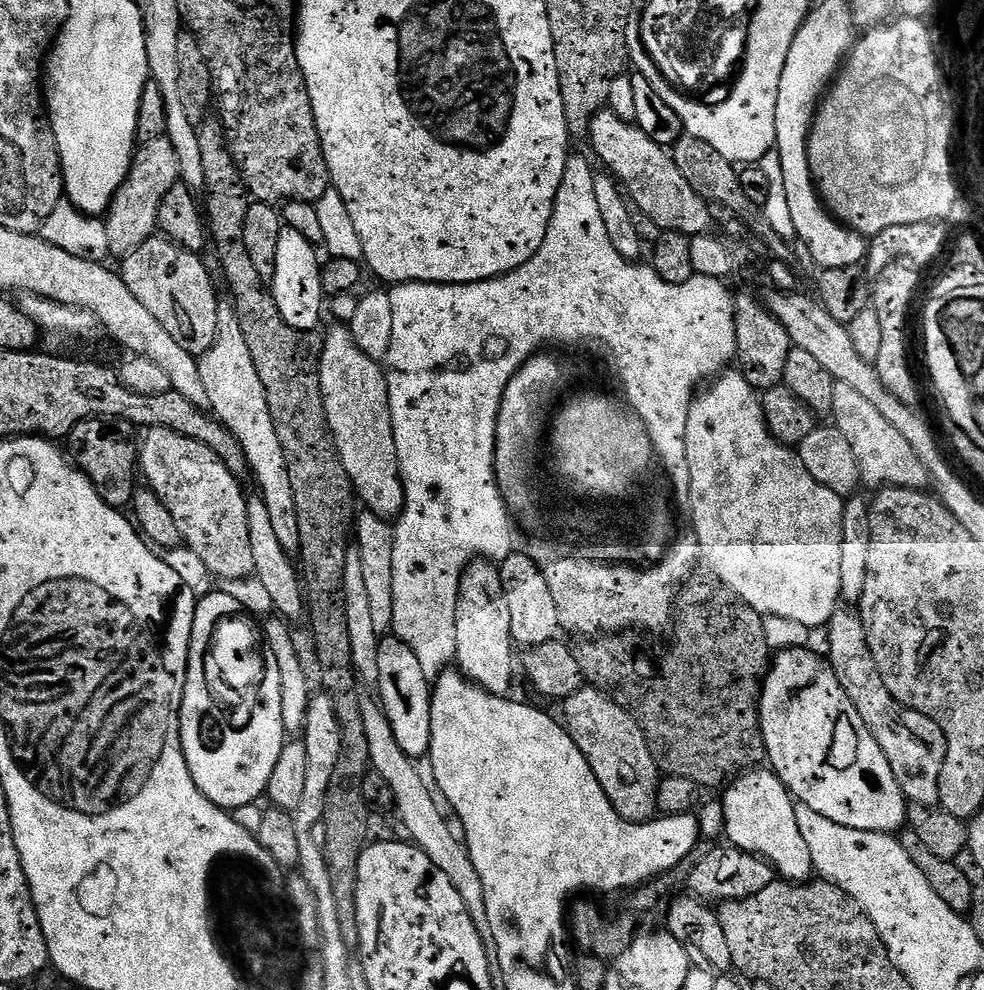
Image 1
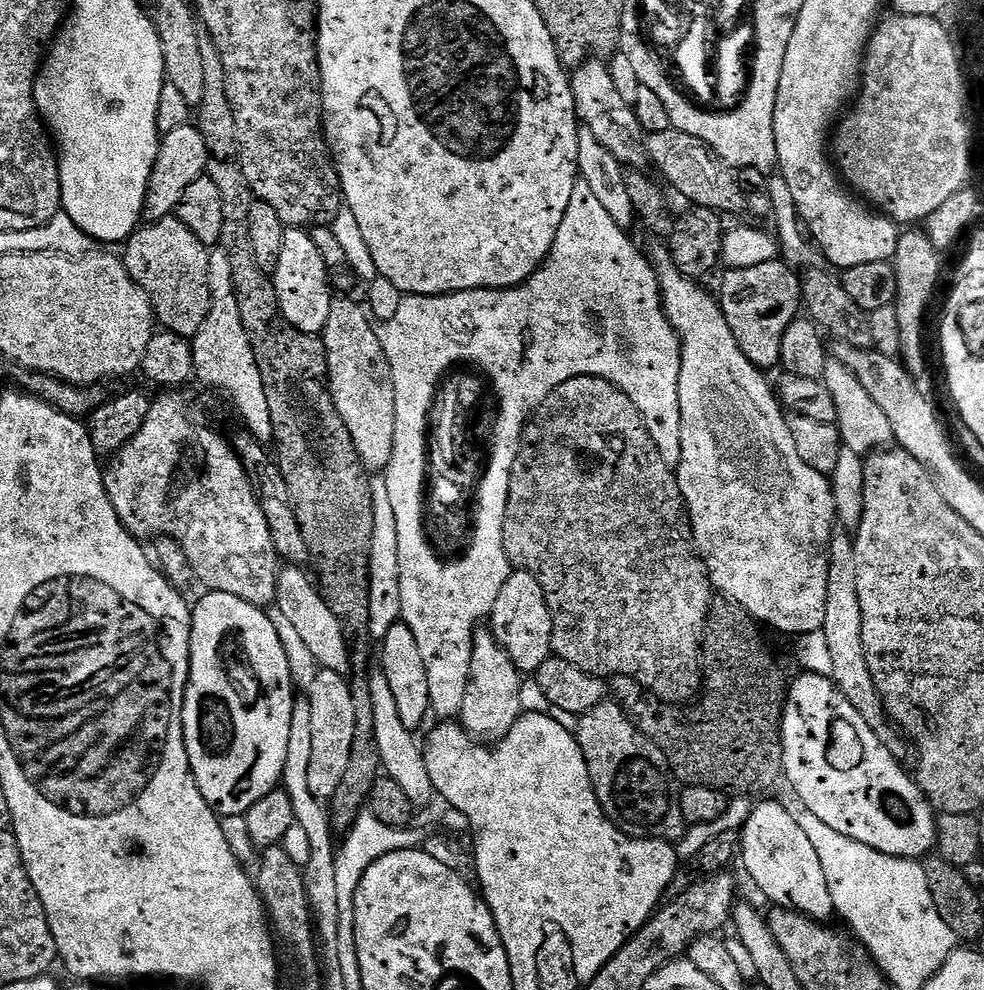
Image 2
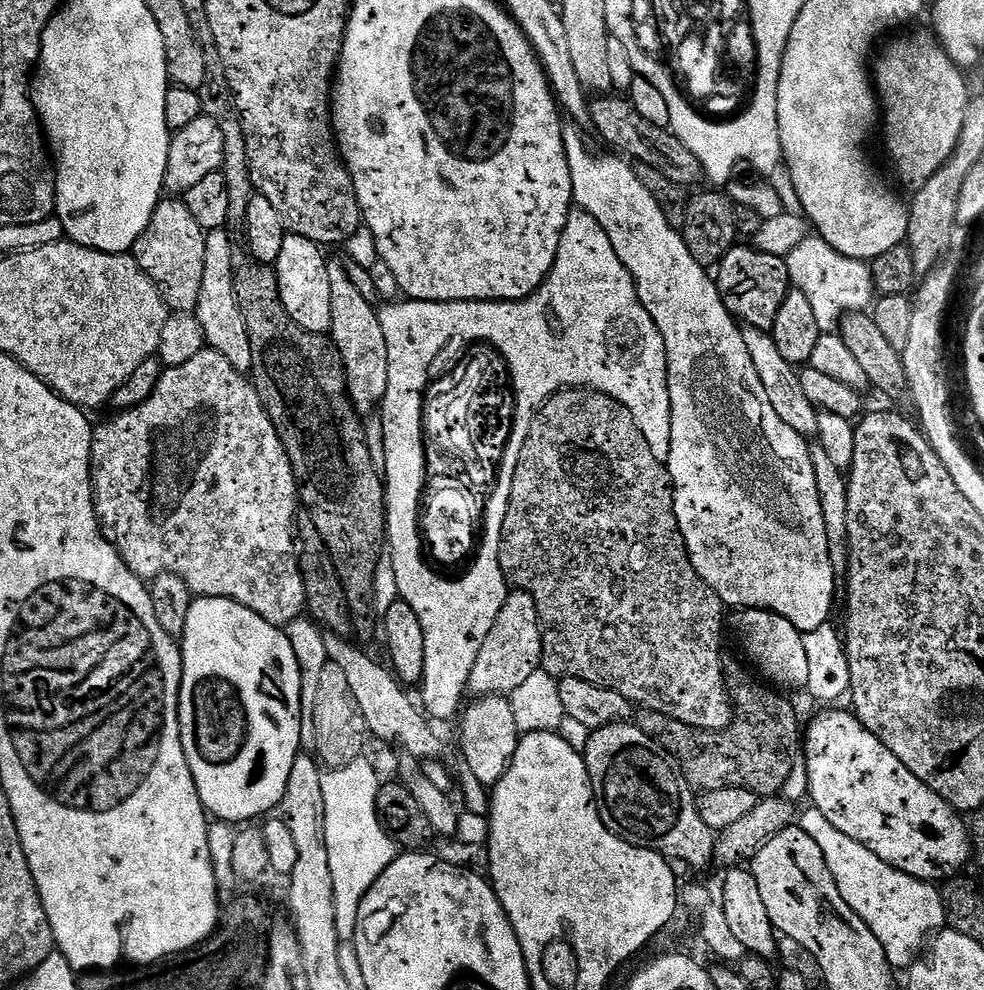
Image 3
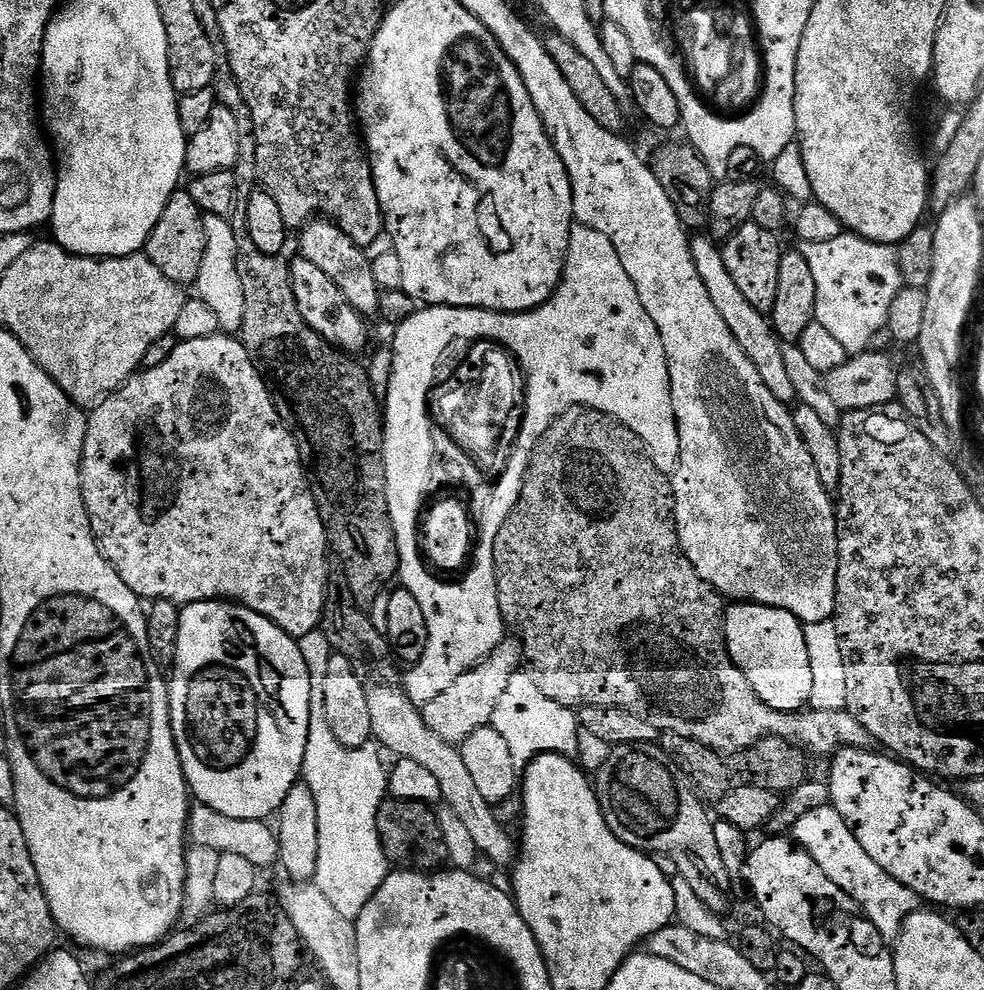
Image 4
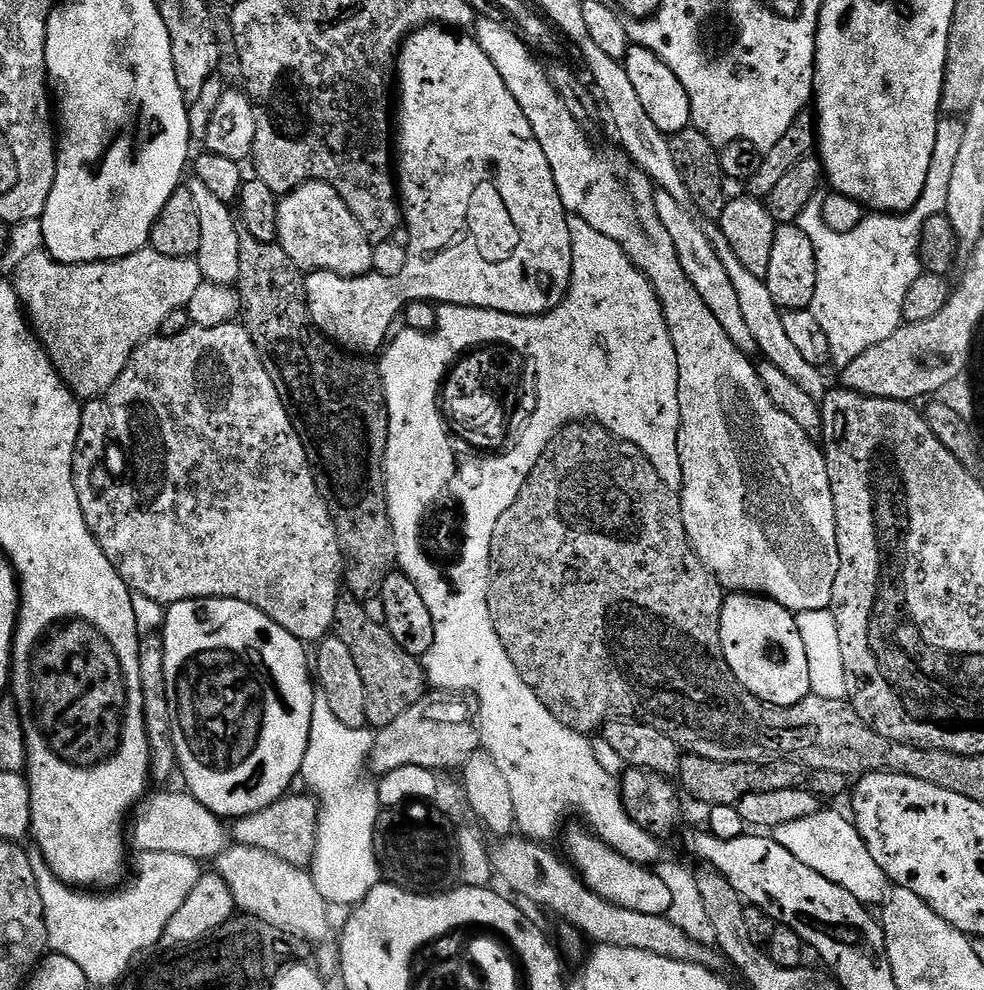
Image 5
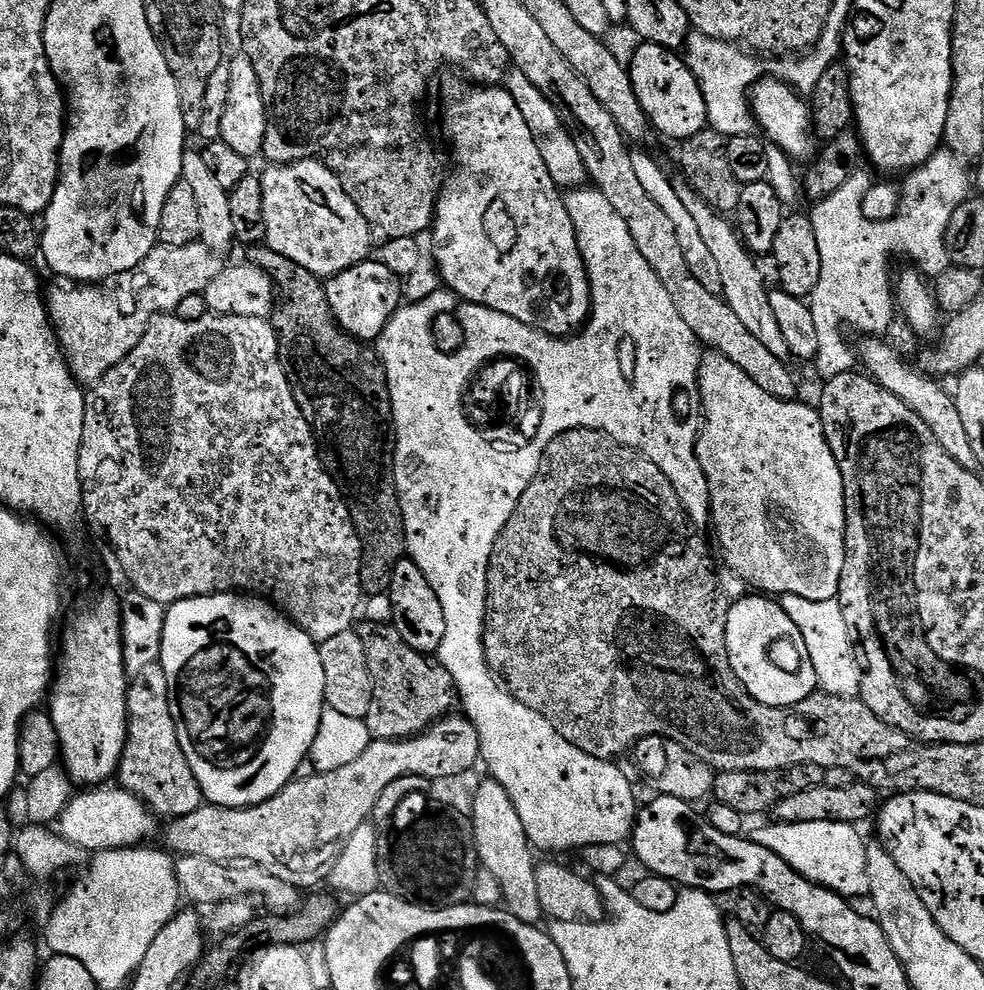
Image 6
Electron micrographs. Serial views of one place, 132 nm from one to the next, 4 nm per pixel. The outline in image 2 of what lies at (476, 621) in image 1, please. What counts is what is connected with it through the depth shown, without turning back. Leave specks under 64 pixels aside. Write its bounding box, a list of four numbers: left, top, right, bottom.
[458,630,522,742]

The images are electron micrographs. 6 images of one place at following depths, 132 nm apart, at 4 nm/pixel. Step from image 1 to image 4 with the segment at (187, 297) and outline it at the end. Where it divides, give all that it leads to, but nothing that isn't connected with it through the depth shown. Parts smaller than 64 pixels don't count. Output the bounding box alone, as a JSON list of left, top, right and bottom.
[142,190,206,286]

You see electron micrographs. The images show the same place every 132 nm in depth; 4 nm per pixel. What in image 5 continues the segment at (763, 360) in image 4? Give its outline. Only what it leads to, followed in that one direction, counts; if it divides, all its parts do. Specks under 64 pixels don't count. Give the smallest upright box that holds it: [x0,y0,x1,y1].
[654,191,757,358]

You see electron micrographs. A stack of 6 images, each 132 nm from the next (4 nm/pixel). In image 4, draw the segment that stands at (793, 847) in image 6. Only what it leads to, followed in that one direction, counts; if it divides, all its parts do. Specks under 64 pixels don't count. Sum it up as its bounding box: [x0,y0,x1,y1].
[790,806,921,942]

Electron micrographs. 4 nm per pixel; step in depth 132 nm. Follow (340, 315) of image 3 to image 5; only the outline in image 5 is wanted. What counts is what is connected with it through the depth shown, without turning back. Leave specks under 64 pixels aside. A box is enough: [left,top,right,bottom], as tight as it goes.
[278,180,374,277]

